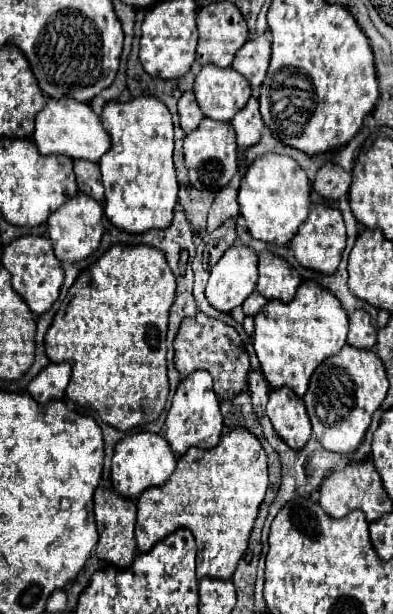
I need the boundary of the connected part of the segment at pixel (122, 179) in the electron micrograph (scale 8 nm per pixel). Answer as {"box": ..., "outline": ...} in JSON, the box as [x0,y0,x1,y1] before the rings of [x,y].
{"box":[99,97,177,233],"outline":[[[135,97],[127,103],[111,101],[101,115],[111,135],[111,149],[99,161],[105,185],[105,215],[127,233],[167,229],[177,205],[177,175],[173,165],[173,121],[169,109],[155,97]]]}

